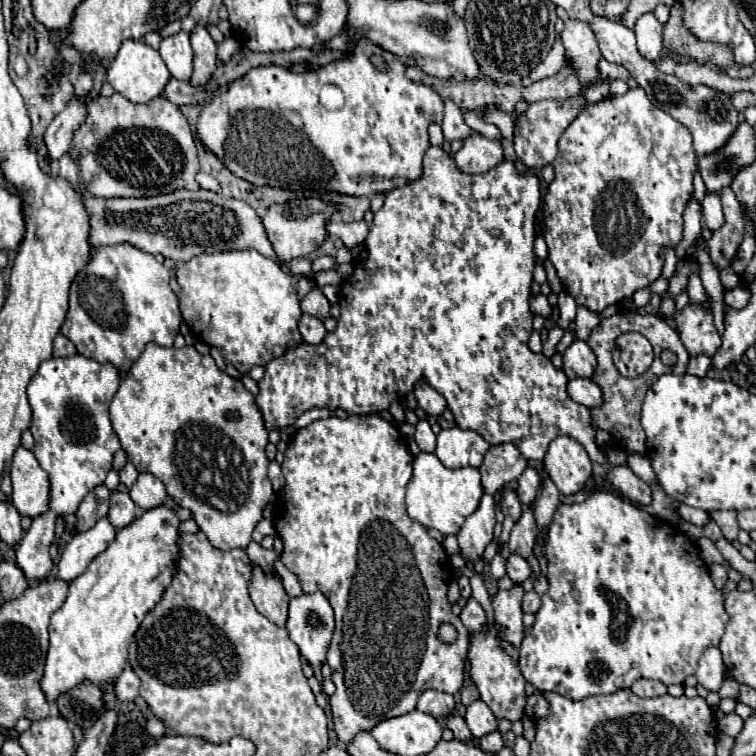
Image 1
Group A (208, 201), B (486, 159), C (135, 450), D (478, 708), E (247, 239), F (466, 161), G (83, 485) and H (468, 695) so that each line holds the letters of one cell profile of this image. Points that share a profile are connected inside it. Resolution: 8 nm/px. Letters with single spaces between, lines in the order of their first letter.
A E
B F
C
D
G
H

